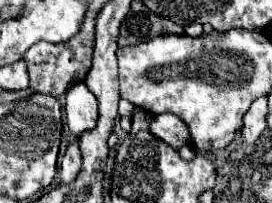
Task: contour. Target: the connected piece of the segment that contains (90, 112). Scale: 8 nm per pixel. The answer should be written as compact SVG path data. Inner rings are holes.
M84 82L74 84L66 92L66 122L74 136L80 136L86 130L96 128L98 120L98 100L88 90Z

